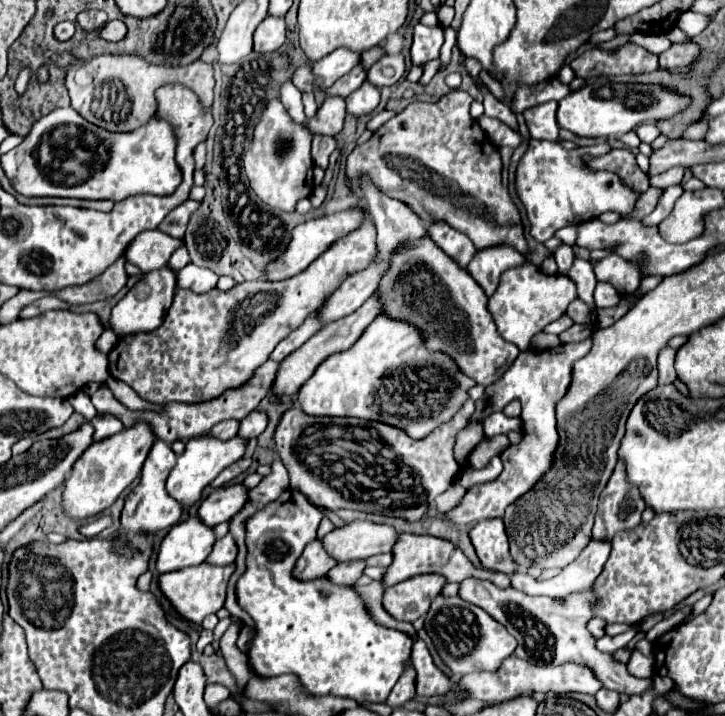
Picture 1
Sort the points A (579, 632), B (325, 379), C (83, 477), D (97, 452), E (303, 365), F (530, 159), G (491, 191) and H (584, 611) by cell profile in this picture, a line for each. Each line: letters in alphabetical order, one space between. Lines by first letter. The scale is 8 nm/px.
A H
B
C D
E
F
G

